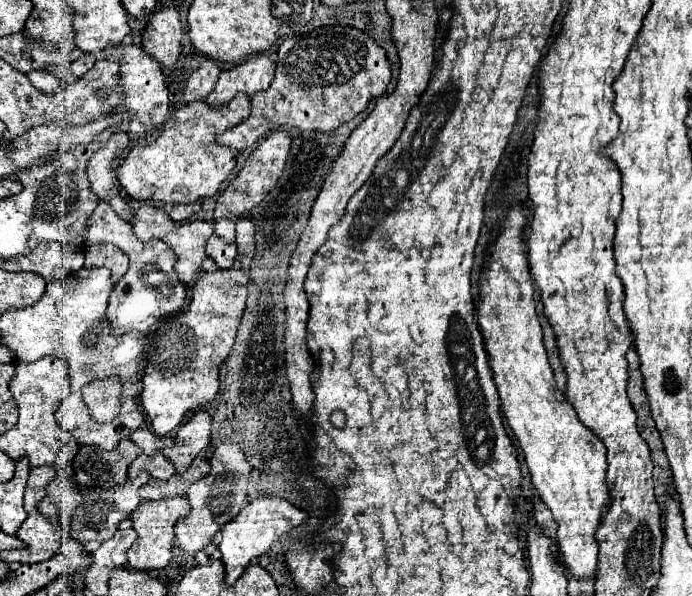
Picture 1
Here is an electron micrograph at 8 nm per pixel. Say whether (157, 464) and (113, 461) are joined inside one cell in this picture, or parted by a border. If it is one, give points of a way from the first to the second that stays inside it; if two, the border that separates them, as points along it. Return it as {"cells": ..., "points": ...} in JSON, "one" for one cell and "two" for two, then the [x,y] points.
{"cells":"two","points":[[128,476],[128,469],[130,463],[133,460],[135,460],[137,456],[140,456],[142,453]]}

